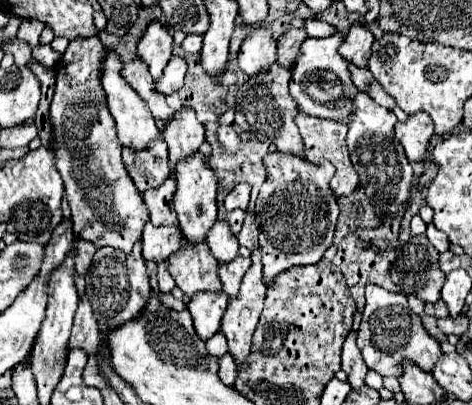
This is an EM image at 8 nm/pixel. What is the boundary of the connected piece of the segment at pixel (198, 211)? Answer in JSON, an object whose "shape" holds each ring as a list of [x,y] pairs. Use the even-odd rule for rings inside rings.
{"shape":[[[195,151],[193,155],[177,161],[175,169],[171,171],[171,177],[177,183],[177,189],[173,195],[173,207],[175,207],[175,213],[179,219],[179,227],[189,243],[201,243],[201,241],[205,241],[207,231],[217,221],[217,203],[215,203],[217,175],[209,165],[205,165],[203,153]]]}

